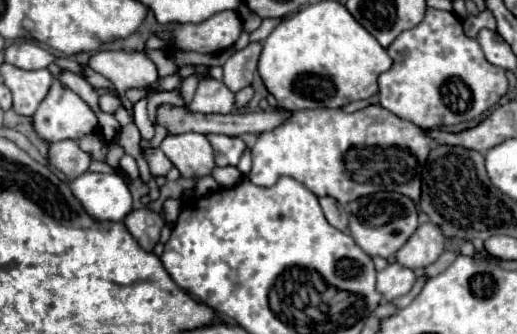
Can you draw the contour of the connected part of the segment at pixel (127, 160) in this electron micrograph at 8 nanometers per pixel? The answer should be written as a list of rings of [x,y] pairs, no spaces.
[[[123,155],[119,165],[131,175],[131,179],[139,179],[139,171],[137,171],[137,161],[131,155]]]

